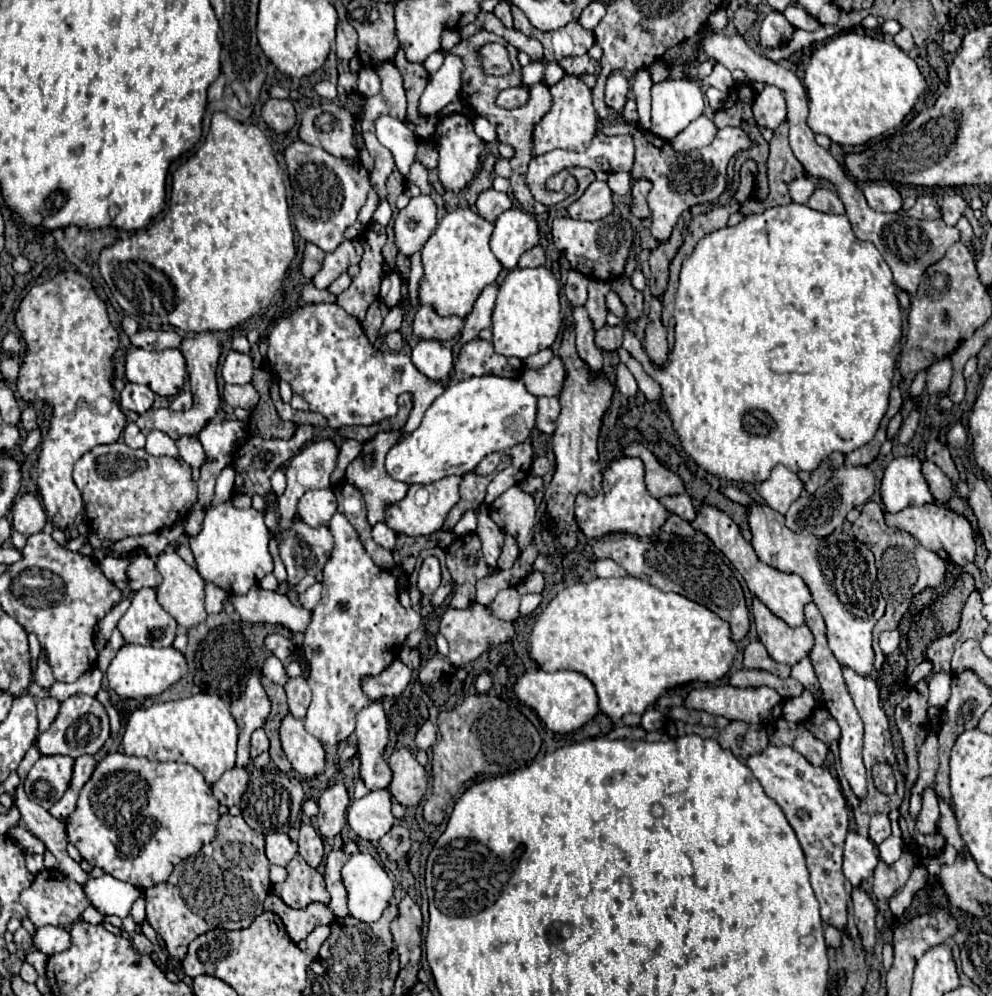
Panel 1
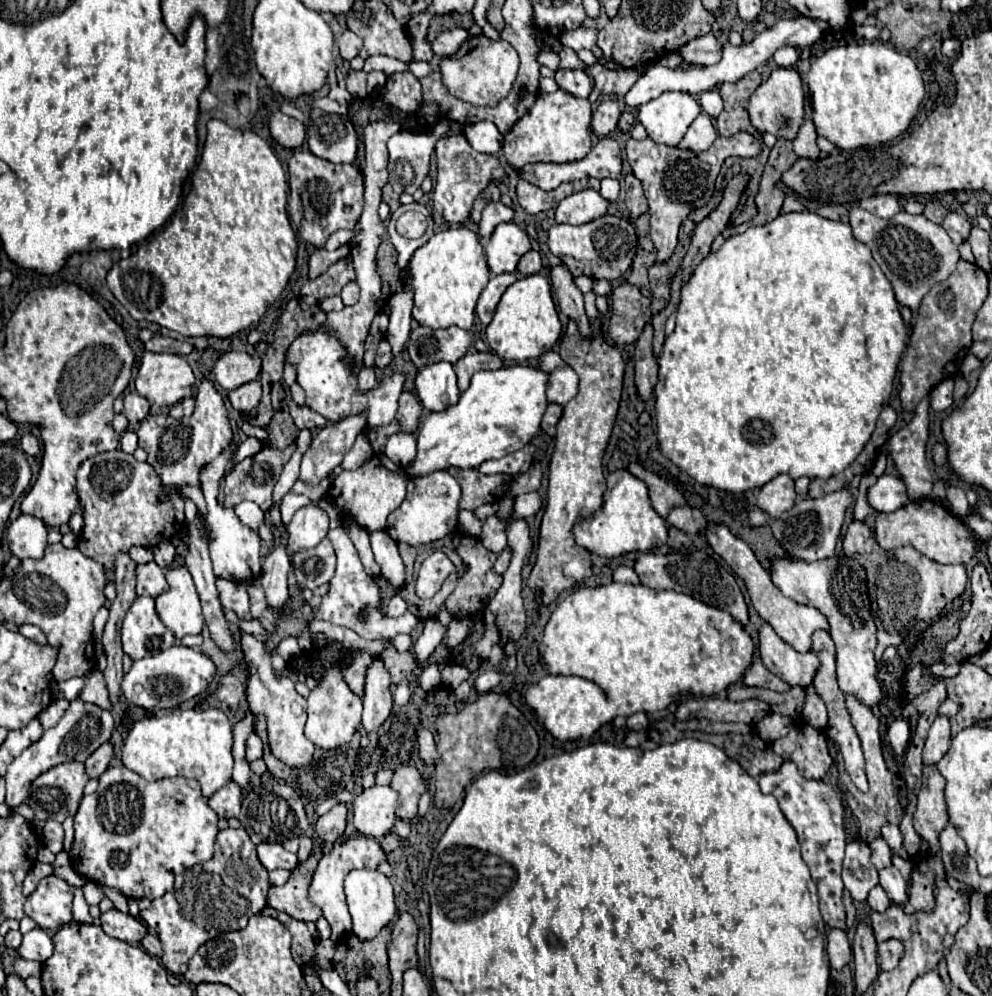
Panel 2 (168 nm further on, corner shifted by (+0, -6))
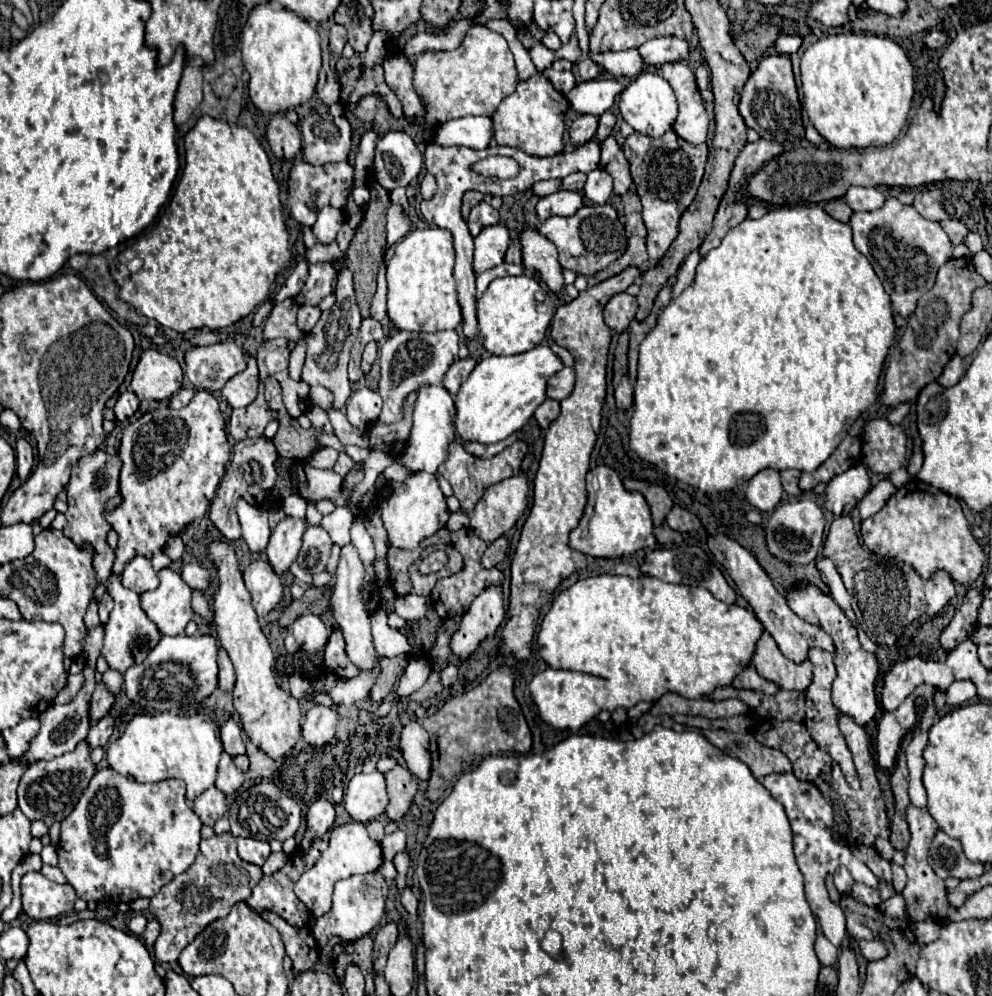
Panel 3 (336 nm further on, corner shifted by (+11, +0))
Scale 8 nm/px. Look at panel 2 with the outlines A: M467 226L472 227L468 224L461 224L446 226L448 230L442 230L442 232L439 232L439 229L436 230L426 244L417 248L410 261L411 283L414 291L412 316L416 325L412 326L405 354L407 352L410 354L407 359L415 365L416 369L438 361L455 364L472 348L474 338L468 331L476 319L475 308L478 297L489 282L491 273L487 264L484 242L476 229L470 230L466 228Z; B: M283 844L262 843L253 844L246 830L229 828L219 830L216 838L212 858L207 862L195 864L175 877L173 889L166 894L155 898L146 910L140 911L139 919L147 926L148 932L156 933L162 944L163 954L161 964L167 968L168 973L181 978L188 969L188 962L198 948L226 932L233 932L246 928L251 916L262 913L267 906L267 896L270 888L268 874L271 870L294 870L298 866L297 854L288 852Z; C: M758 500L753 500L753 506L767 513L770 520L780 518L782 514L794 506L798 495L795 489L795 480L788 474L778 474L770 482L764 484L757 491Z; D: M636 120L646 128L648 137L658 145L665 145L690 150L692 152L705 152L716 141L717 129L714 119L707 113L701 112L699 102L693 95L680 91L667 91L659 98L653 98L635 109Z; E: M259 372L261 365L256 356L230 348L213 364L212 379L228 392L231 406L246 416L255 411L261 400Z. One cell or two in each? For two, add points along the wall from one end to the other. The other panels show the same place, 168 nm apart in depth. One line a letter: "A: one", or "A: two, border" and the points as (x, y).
A: two, border (416, 324), (426, 325), (434, 329), (457, 325), (467, 331)
B: two, border (257, 845), (257, 858), (268, 871)
C: one
D: two, border (701, 113), (689, 124), (677, 146)
E: two, border (258, 379), (247, 381), (228, 392)

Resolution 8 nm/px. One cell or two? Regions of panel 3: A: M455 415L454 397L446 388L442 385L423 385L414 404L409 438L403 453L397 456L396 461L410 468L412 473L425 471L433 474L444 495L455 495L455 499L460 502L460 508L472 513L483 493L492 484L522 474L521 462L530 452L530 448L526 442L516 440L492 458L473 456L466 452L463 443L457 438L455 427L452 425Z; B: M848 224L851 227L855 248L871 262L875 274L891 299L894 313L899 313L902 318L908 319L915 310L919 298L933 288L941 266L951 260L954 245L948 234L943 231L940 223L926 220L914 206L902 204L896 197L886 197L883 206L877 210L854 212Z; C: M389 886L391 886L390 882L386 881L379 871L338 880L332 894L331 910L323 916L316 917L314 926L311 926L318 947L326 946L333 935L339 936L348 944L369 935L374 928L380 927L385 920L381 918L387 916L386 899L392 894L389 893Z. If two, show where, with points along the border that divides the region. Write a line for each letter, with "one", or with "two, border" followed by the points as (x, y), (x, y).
A: two, border (457, 439), (448, 446), (447, 456), (437, 469), (448, 481), (452, 494)
B: one
C: one

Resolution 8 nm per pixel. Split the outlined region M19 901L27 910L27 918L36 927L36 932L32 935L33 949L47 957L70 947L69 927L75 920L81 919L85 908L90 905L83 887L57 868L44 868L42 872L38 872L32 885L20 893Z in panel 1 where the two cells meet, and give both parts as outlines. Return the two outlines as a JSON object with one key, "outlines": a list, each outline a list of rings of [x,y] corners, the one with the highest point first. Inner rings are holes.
{"outlines":[[[[44,868],[42,872],[38,872],[32,885],[20,893],[19,901],[27,910],[27,918],[30,918],[36,928],[51,925],[69,929],[75,920],[81,919],[85,908],[90,905],[83,887],[57,868]]],[[[46,925],[36,928],[32,940],[33,949],[39,950],[47,957],[70,947],[69,929],[60,926]]]]}

